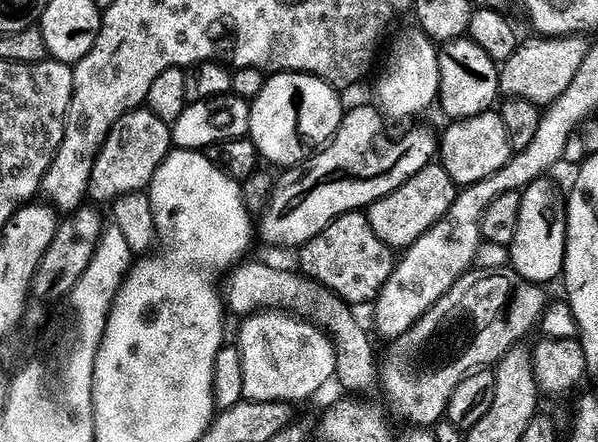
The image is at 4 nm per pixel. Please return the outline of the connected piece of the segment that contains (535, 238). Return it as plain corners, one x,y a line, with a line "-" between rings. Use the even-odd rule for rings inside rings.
544,177
531,183
522,192
520,219
515,240
509,246
510,266
531,283
548,285
563,274
563,262
567,252
567,199

